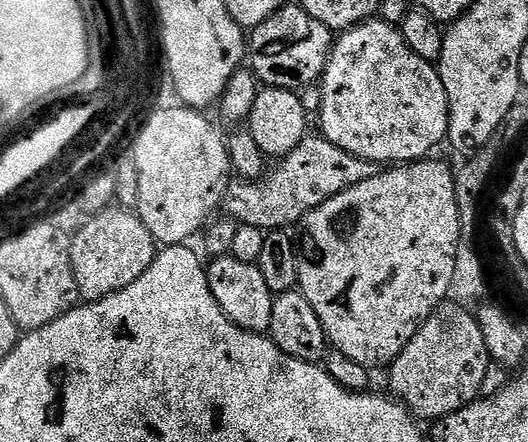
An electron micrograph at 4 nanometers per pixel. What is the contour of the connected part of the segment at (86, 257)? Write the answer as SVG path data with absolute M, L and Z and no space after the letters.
M109 205L95 212L92 220L82 224L80 232L71 236L74 277L84 303L96 303L107 295L126 289L126 285L138 281L138 277L150 269L158 254L158 240L139 214L116 206Z

